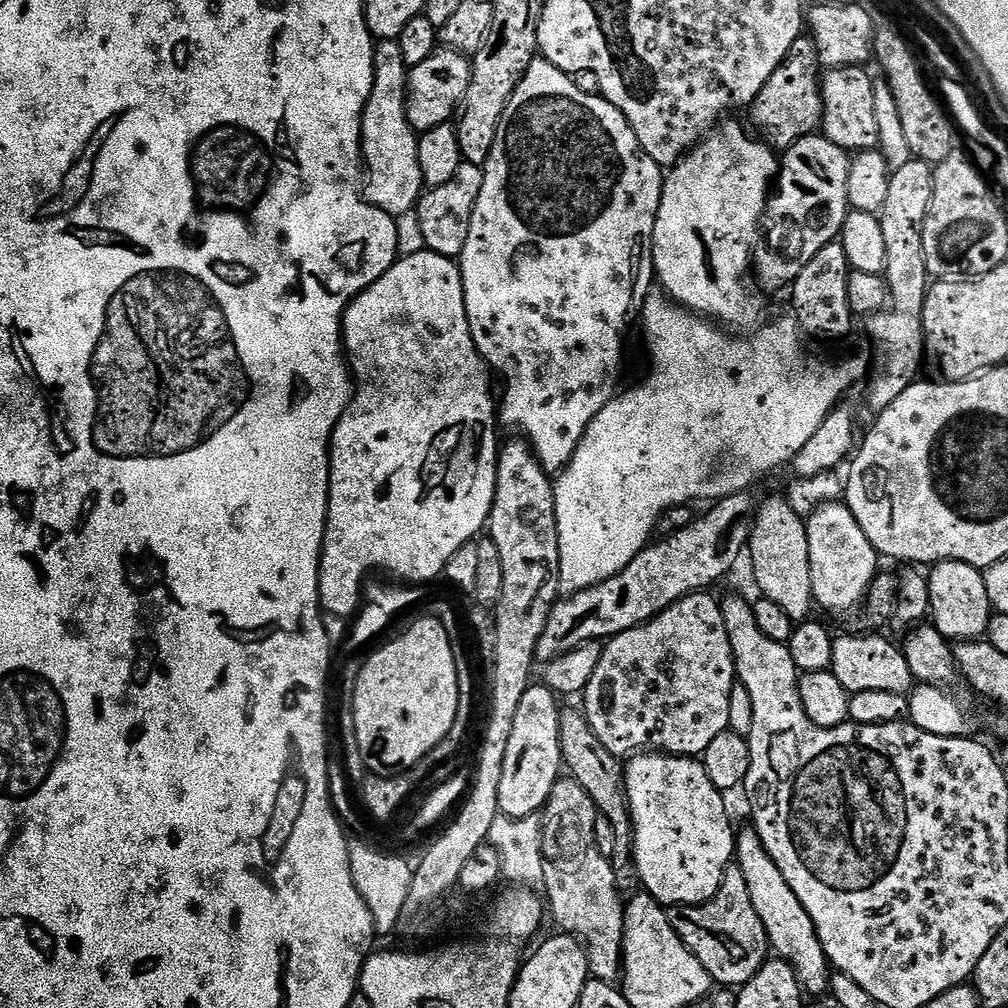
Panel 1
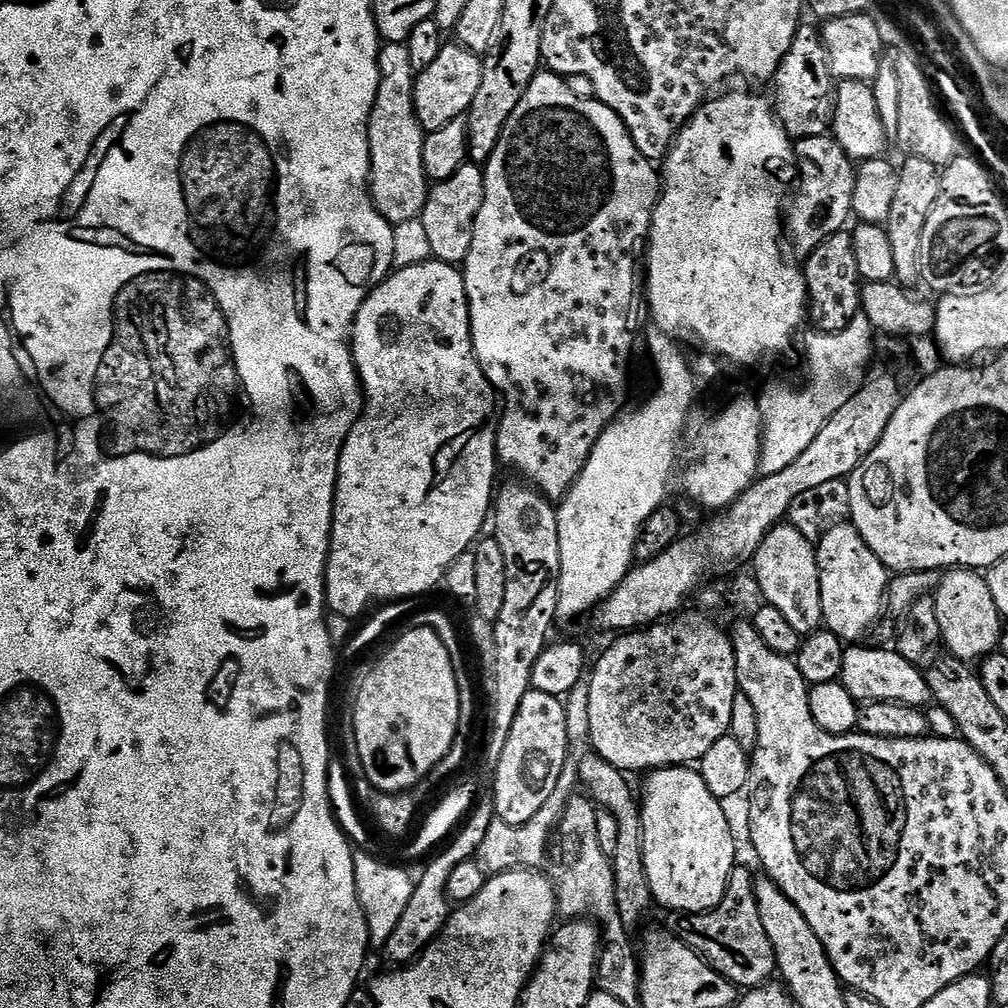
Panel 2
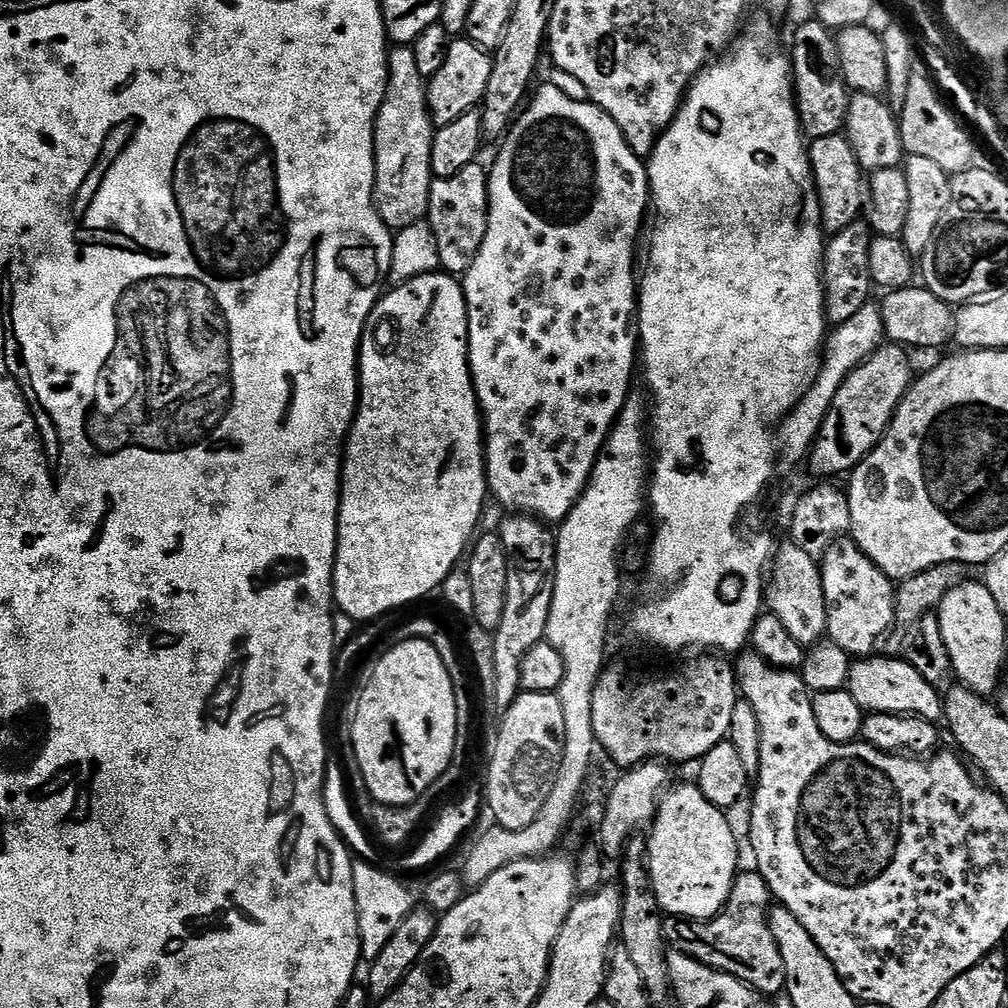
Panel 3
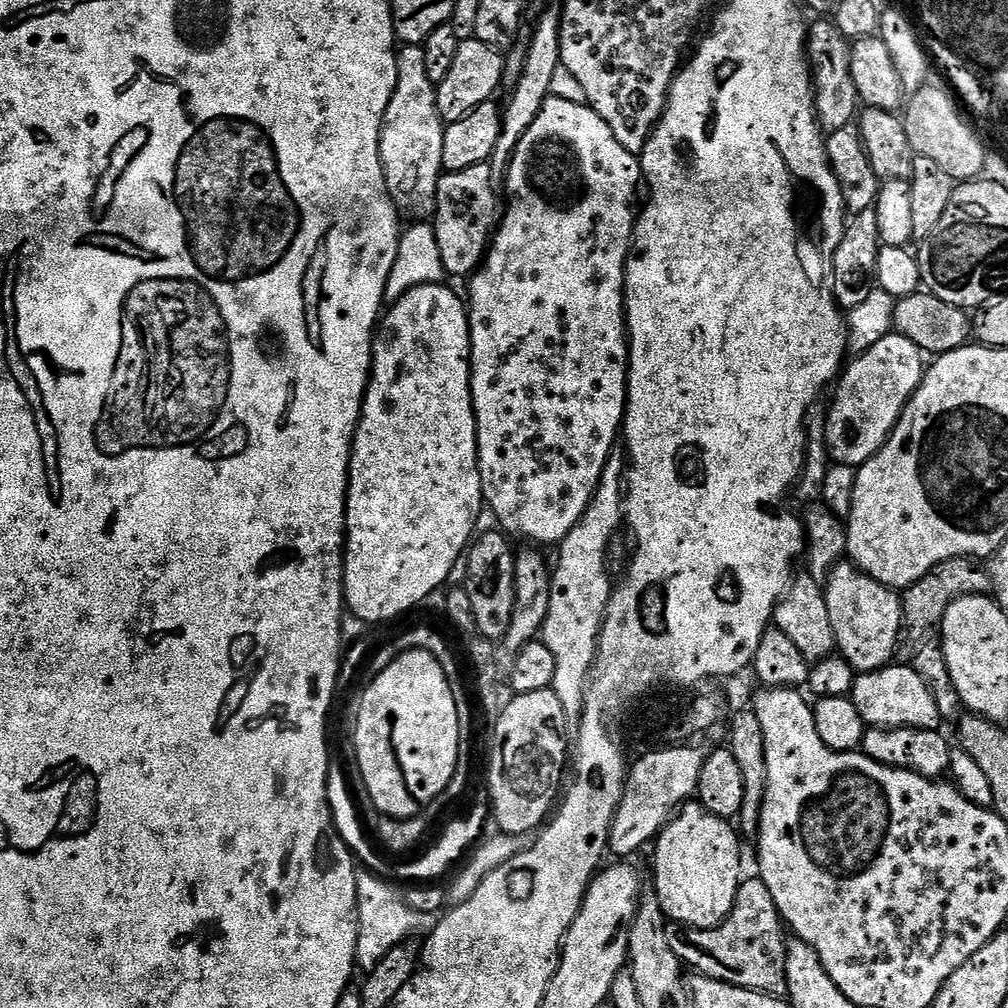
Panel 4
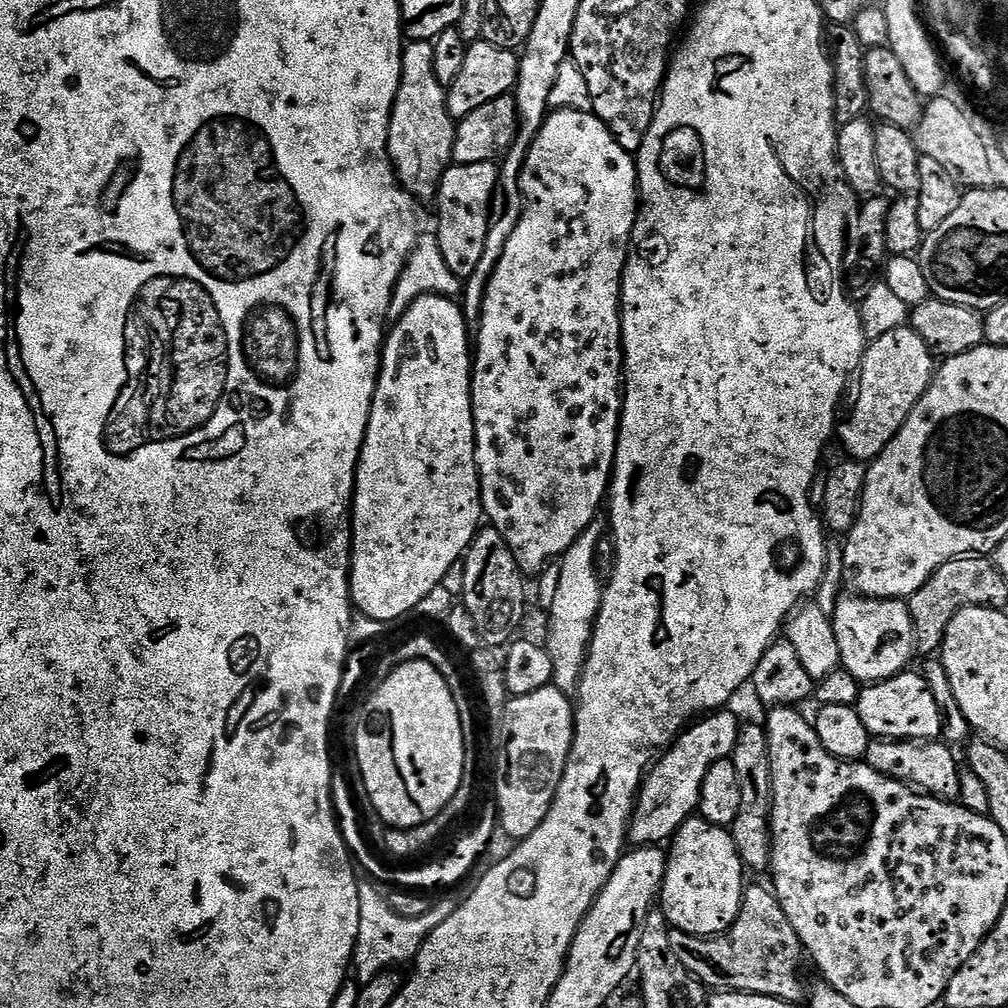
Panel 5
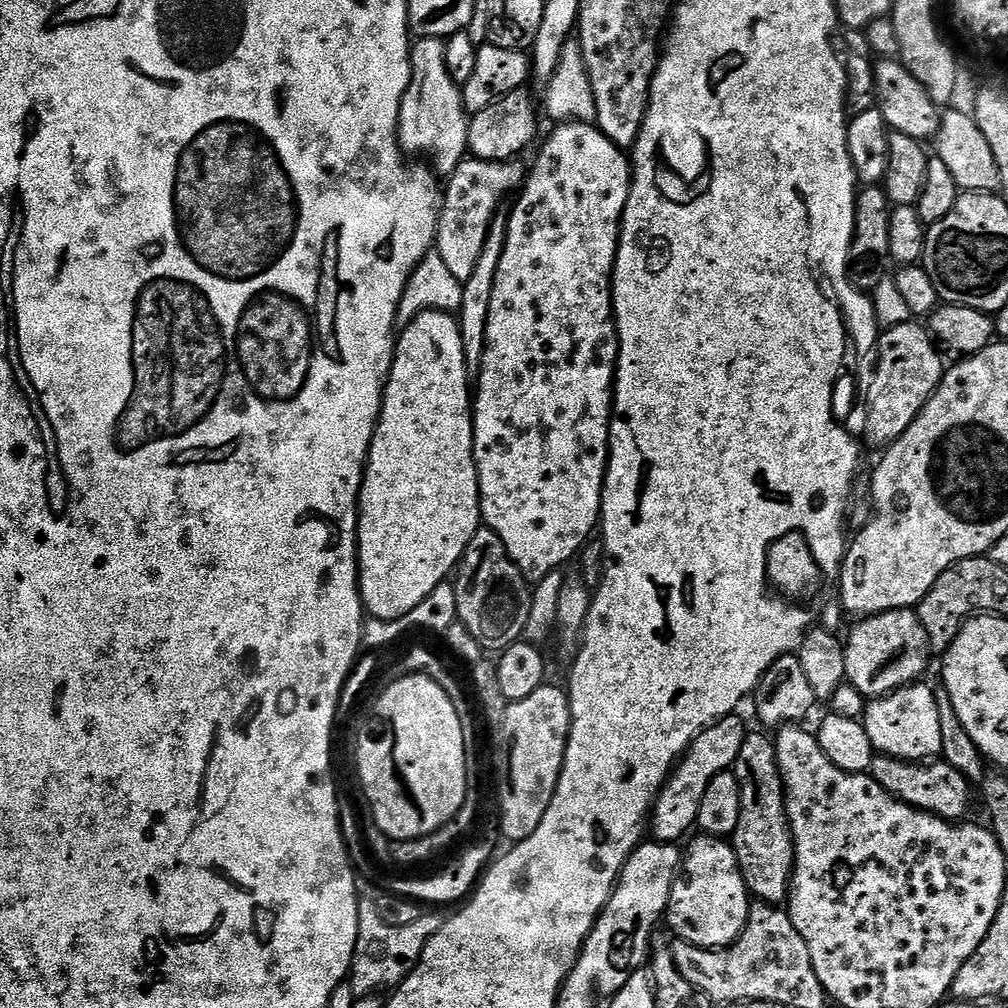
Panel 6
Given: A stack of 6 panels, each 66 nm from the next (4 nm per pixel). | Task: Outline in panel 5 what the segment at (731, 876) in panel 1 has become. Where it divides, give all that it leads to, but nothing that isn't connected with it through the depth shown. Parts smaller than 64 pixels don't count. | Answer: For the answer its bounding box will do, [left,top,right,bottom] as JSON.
[670,883,806,1005]

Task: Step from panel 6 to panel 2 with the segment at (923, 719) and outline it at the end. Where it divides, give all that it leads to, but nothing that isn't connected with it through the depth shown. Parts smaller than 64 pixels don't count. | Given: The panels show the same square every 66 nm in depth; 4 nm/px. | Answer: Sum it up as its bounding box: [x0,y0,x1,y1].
[839,646,933,709]

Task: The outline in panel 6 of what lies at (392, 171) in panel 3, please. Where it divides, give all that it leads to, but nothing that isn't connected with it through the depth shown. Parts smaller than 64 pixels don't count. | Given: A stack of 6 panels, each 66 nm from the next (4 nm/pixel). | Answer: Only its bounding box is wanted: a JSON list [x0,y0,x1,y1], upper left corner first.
[400,36,469,178]

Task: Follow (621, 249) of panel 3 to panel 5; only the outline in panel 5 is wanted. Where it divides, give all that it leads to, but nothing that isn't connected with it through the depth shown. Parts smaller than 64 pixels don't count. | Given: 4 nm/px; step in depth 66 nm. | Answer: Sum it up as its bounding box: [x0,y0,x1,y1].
[472,108,638,574]

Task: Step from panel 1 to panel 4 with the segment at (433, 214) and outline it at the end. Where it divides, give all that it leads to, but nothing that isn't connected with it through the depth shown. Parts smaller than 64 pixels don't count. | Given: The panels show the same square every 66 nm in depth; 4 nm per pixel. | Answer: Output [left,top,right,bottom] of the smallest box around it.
[434,163,498,277]

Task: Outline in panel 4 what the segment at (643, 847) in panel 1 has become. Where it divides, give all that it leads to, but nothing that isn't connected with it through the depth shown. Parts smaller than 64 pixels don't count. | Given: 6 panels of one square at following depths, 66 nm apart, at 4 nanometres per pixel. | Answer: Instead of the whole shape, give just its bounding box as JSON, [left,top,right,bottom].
[654,802,742,928]

